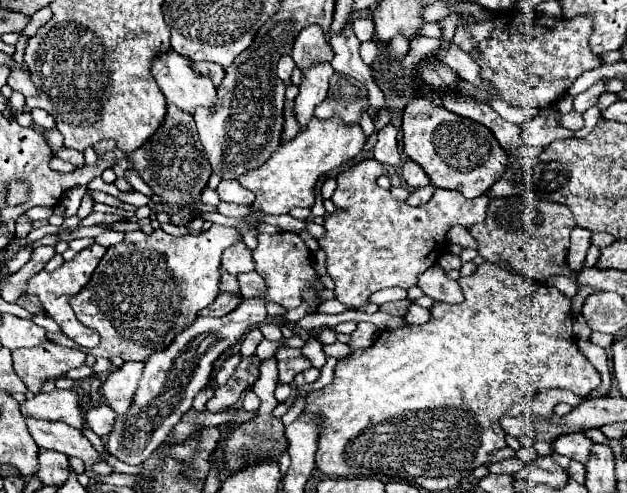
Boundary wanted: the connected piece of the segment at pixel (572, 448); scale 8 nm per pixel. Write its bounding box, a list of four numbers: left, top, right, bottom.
[553,432,593,462]

